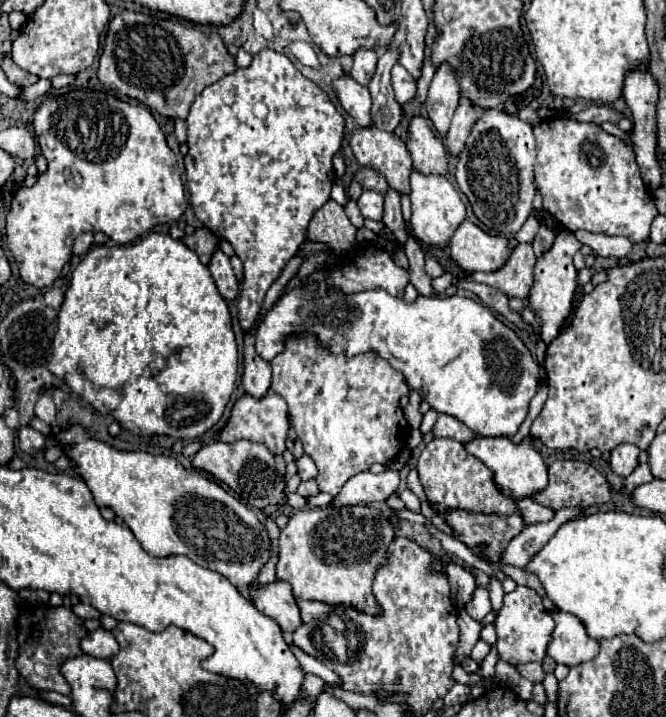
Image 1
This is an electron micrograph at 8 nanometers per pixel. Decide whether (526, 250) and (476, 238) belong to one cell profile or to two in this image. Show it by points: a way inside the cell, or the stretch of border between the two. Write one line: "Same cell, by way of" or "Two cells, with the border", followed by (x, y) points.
Two cells, with the border (468, 273), (478, 271), (489, 273), (499, 270), (513, 255), (514, 247)

